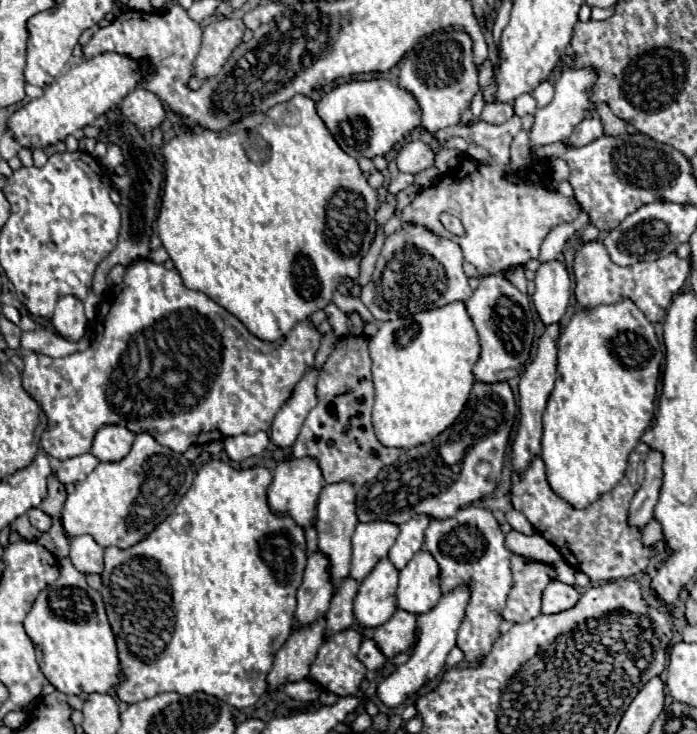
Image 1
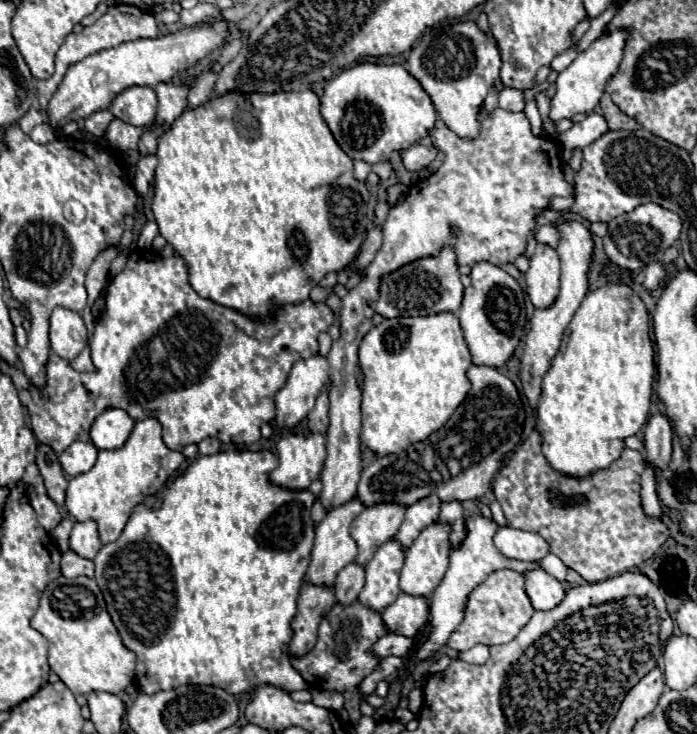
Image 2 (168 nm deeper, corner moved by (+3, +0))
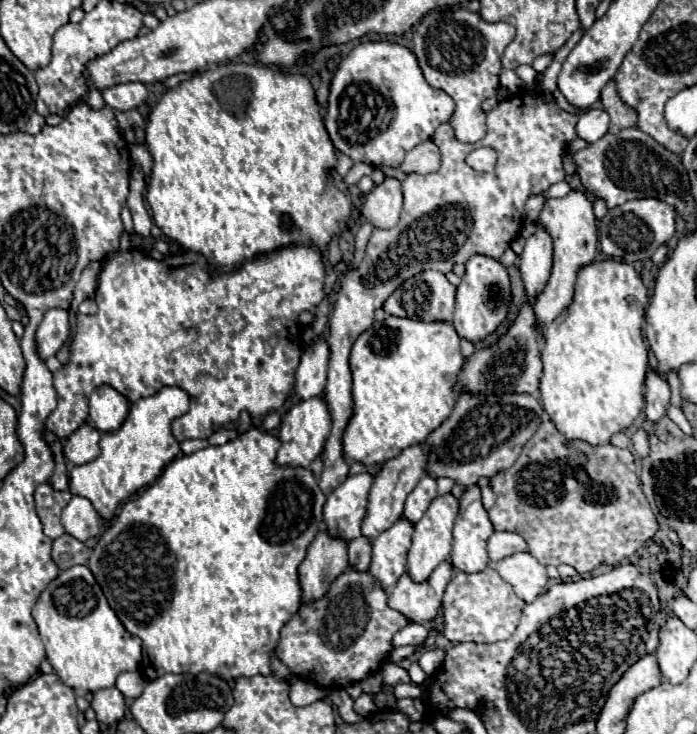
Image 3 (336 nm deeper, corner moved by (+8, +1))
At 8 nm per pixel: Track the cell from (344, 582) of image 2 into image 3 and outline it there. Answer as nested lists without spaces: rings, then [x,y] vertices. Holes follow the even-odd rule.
[[[364,535],[360,539],[352,539],[348,545],[348,555],[350,555],[350,565],[358,571],[368,571],[370,567],[370,555],[372,555],[372,541]]]

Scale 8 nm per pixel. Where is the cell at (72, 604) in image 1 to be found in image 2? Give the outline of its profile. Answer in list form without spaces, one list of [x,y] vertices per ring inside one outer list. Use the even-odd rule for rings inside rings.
[[[59,576],[51,580],[41,594],[41,604],[31,618],[31,626],[47,638],[49,666],[73,694],[119,694],[135,680],[135,654],[123,646],[93,578]]]

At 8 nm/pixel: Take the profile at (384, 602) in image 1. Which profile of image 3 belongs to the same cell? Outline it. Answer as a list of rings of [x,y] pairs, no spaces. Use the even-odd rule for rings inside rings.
[[[400,517],[390,529],[372,541],[372,563],[368,571],[382,583],[384,589],[394,585],[398,577],[406,573],[406,555],[412,543],[412,531],[414,525]]]

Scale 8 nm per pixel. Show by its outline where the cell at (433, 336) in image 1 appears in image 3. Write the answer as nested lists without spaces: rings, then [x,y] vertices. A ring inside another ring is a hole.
[[[388,315],[382,323],[376,321],[354,341],[350,351],[354,411],[342,433],[344,457],[372,467],[396,457],[406,447],[424,443],[424,439],[452,413],[458,399],[454,383],[462,363],[464,357],[460,353],[460,337],[452,323],[424,323],[392,315]]]

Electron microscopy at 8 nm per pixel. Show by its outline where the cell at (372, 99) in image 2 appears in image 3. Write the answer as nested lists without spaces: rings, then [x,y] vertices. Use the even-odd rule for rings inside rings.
[[[366,41],[354,47],[346,59],[340,61],[332,85],[330,85],[330,97],[328,107],[324,115],[324,125],[328,129],[328,135],[334,143],[334,147],[348,155],[352,161],[362,161],[370,165],[386,165],[386,167],[400,167],[404,161],[404,155],[430,139],[438,125],[448,123],[454,111],[454,103],[450,95],[444,95],[444,91],[434,89],[426,83],[424,73],[420,71],[416,55],[392,41]]]

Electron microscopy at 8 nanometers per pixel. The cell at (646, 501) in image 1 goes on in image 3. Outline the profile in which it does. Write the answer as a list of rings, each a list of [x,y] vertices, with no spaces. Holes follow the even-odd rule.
[[[648,369],[646,373],[646,417],[650,421],[658,421],[666,413],[666,405],[670,403],[670,385],[658,369]]]

